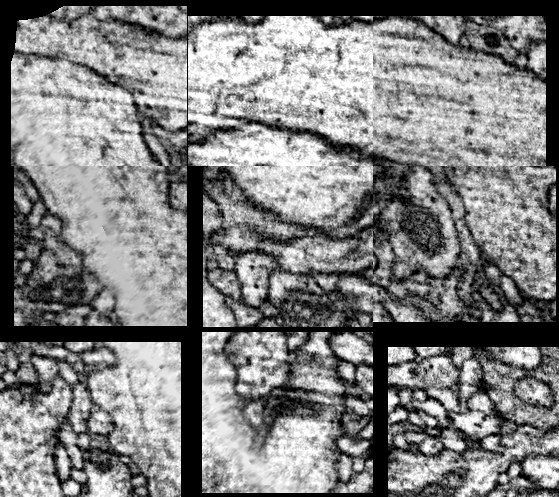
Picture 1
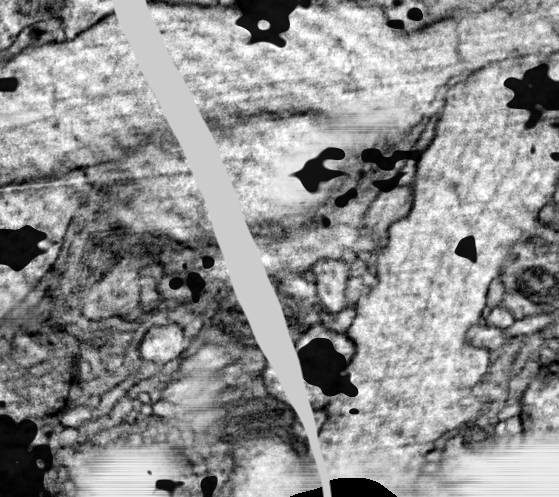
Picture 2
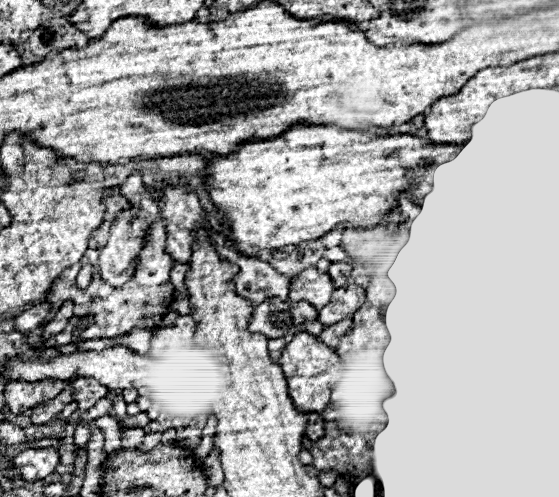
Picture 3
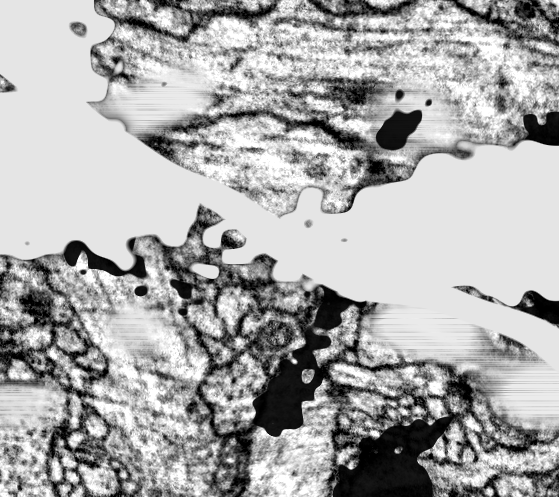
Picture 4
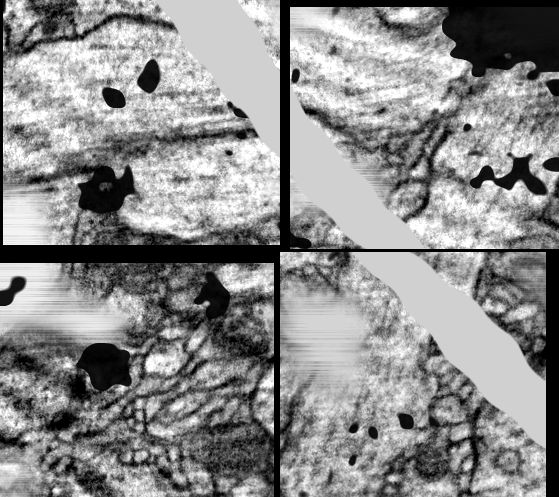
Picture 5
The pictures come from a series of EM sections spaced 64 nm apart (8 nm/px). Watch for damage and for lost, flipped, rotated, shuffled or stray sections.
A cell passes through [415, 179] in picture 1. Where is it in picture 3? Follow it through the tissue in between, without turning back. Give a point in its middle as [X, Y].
[117, 262]

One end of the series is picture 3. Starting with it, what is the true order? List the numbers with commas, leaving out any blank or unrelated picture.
3, 4, 1, 2, 5

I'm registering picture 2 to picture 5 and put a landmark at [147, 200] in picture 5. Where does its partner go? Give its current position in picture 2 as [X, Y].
[143, 196]

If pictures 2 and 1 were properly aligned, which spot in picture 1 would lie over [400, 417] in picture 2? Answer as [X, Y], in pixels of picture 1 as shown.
[169, 437]

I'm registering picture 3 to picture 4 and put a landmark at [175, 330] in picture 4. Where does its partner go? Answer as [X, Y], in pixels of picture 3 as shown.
[372, 310]

